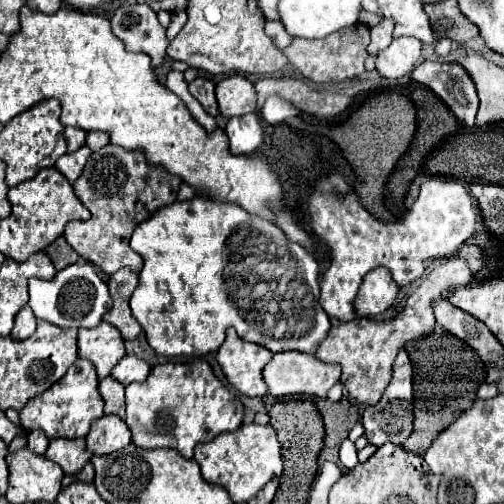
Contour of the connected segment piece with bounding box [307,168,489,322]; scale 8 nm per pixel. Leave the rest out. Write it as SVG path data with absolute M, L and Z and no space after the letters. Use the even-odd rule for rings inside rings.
M331 168L329 174L311 188L307 212L313 236L329 246L331 256L331 266L321 276L319 304L329 318L339 318L343 322L355 318L353 300L363 276L373 268L391 268L391 276L402 288L423 276L423 262L429 258L451 258L461 244L475 244L483 250L489 248L487 232L469 188L447 176L431 176L425 180L415 204L397 222L387 224L369 214L355 190L345 182L343 174L337 168Z

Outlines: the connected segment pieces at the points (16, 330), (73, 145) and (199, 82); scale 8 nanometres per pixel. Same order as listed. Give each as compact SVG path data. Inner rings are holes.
M23 306L23 310L19 310L19 314L15 316L15 326L13 326L11 336L13 338L27 338L35 332L35 324L37 324L35 314L31 314L29 306Z
M65 128L65 140L67 140L67 152L75 152L77 148L81 148L85 144L85 130L77 130L77 128Z
M195 78L195 80L189 84L189 92L201 102L201 106L205 108L207 114L211 114L211 116L217 116L217 114L219 114L217 100L215 100L215 84L213 84L211 80Z

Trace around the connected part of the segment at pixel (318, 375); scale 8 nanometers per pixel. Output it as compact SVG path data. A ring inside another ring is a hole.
M279 352L273 356L273 360L265 366L263 378L269 386L269 394L273 396L285 396L285 394L311 394L319 398L327 398L327 392L333 384L339 382L341 370L337 364L325 364L313 354L303 352Z

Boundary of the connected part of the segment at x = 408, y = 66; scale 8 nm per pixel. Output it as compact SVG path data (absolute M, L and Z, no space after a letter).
M393 38L387 50L377 54L375 68L383 78L403 78L421 62L421 42L417 38Z

